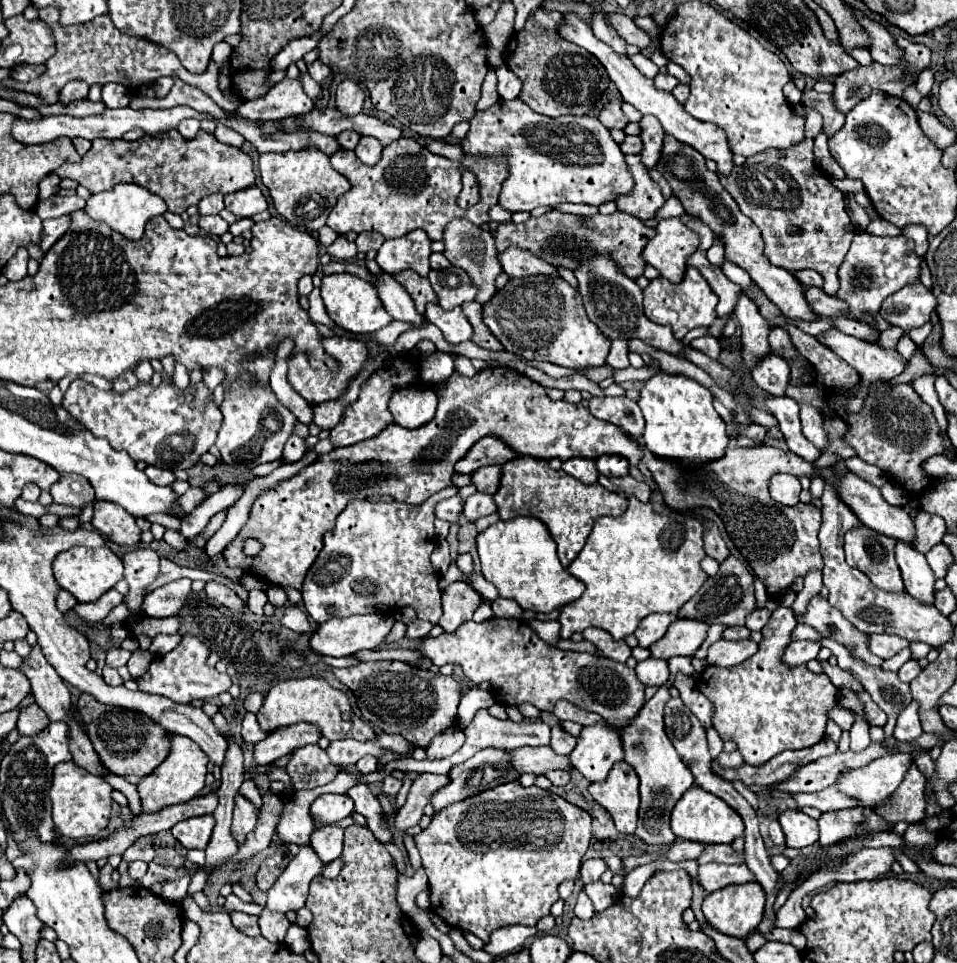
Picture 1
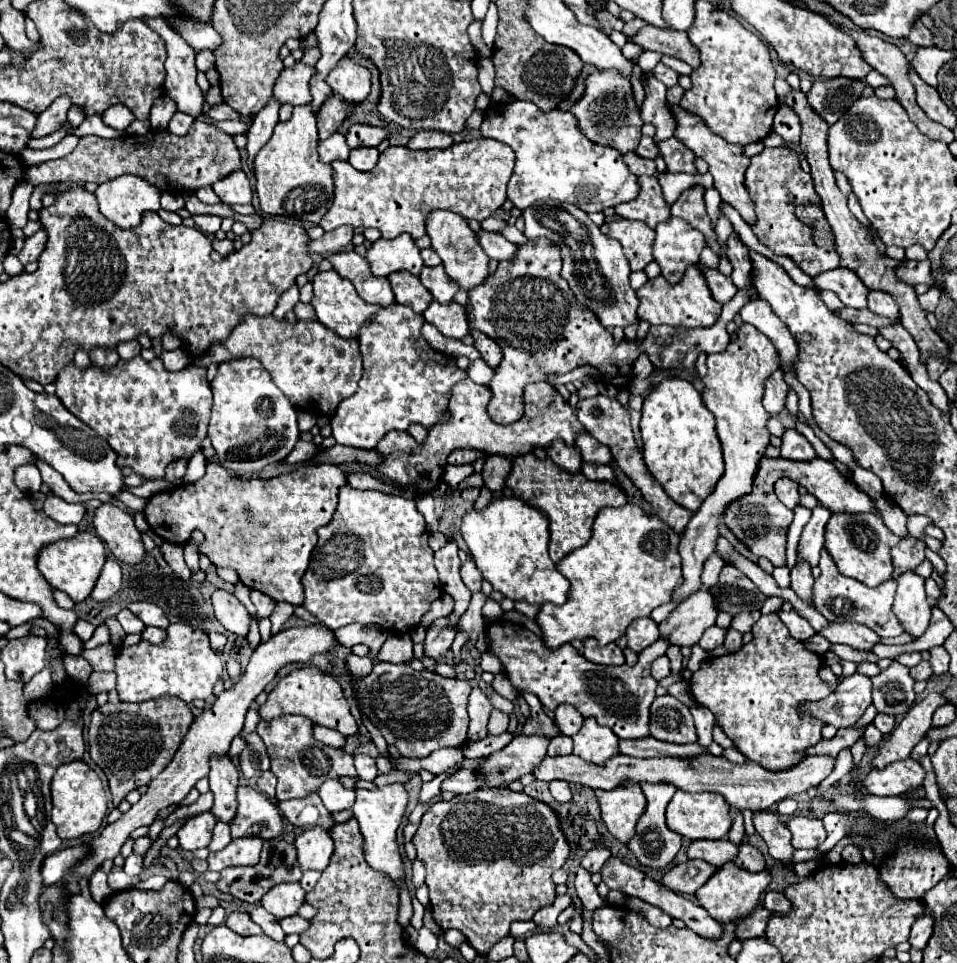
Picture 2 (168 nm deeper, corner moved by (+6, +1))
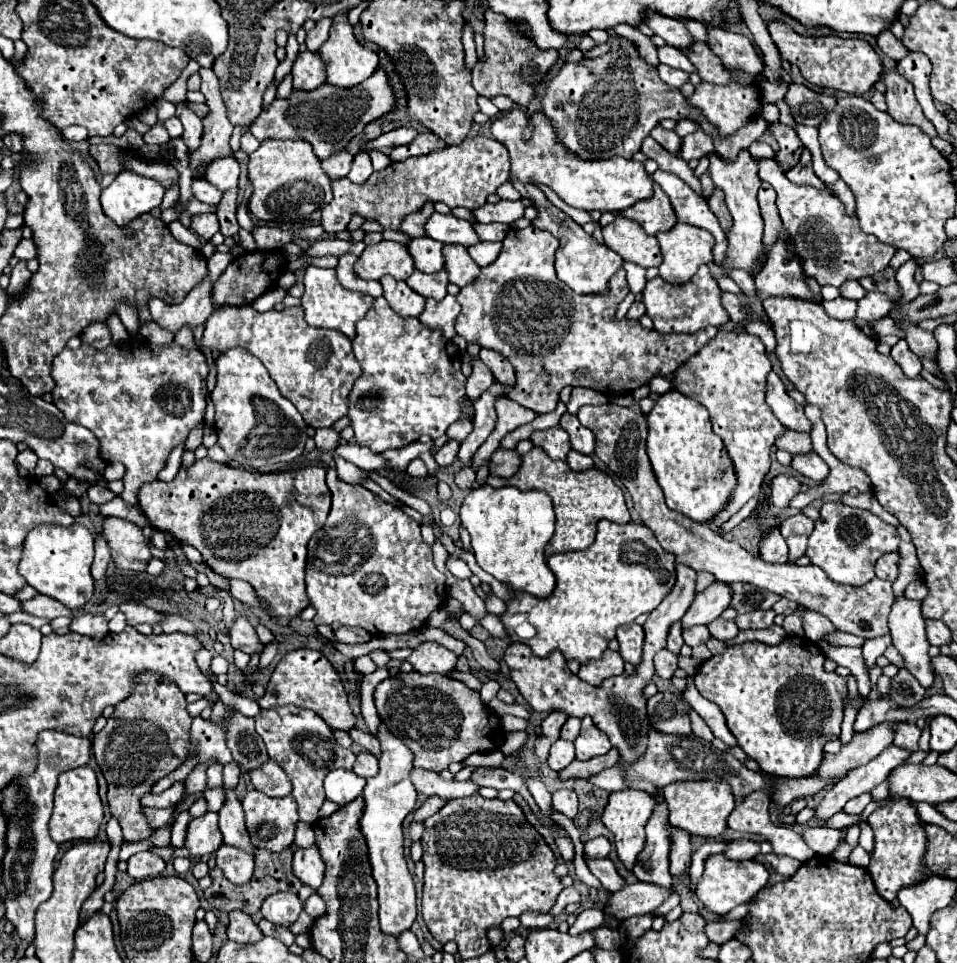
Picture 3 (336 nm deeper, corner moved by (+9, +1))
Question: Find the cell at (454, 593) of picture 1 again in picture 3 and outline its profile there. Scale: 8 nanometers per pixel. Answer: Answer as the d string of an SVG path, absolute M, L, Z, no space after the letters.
M422 642L408 660L420 674L448 674L456 666L456 656L438 642Z

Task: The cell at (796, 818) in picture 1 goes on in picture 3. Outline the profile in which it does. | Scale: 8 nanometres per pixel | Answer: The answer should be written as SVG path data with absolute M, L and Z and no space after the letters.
M806 826L802 830L802 840L820 856L828 856L838 840L840 840L840 830L826 828L826 826Z

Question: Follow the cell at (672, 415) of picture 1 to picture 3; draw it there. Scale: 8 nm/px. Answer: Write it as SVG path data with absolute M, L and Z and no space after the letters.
M670 390L656 400L646 420L648 456L656 480L664 490L666 504L696 522L708 522L726 506L730 492L736 486L736 478L720 436L712 432L706 408L688 396L682 396L682 392Z

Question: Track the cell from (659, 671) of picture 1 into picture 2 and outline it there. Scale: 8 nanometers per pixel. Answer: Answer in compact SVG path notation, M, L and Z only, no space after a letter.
M661 656L661 658L657 658L655 662L653 662L653 666L651 666L651 674L653 674L653 678L659 682L659 680L663 680L665 676L669 676L671 674L671 664L669 664L669 658L667 656Z

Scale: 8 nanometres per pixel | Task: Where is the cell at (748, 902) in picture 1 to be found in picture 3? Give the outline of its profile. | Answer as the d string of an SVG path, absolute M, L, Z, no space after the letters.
M708 856L704 874L696 886L696 896L710 912L724 916L732 908L750 902L756 896L756 892L762 890L766 884L768 884L768 870L764 868L764 864L756 864L752 860L734 862L724 856Z

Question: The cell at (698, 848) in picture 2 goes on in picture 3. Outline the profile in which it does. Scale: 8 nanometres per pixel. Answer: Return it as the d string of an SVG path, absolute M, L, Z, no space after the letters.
M750 840L728 842L728 846L724 850L724 856L728 860L750 860L756 854L760 854L760 846L756 842L750 842Z

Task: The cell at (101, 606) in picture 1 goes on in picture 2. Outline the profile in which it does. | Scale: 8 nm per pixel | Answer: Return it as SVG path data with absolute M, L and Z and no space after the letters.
M107 558L105 566L99 574L97 586L91 592L91 598L97 602L107 602L119 588L121 588L121 566L115 560Z

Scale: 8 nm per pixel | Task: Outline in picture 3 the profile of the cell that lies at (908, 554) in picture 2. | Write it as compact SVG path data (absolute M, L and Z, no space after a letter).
M888 552L886 556L882 556L876 562L876 576L882 580L890 580L894 582L898 576L898 562L900 562L900 554L898 552Z

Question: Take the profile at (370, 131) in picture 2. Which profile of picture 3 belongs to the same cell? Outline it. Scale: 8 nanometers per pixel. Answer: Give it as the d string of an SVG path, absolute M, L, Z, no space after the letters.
M396 128L396 130L392 130L392 132L386 132L386 134L370 140L370 142L366 142L366 144L364 144L364 150L368 150L368 152L370 152L370 150L382 150L382 148L386 148L386 146L396 148L396 146L402 146L402 144L412 142L416 134L418 134L418 132L416 132L414 128Z

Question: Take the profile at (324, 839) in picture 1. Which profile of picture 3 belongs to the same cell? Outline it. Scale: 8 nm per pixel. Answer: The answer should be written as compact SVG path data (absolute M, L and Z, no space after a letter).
M316 846L296 848L294 852L294 874L302 884L312 886L314 890L322 884L324 878L324 860Z

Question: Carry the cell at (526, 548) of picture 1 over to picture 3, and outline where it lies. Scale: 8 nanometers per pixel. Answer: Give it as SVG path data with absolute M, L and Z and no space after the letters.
M488 484L478 486L466 496L460 508L460 524L472 538L472 550L482 570L508 588L536 598L548 598L554 592L556 578L544 556L544 546L554 534L554 508L550 496L536 490L520 492L514 486L498 490Z

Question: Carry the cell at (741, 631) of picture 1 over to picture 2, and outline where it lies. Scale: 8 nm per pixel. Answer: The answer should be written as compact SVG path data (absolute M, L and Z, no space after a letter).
M711 626L711 628L707 628L707 630L703 632L703 636L699 638L697 644L699 644L703 650L711 652L713 648L717 648L717 646L723 644L723 636L725 636L725 630L723 630L723 628Z

